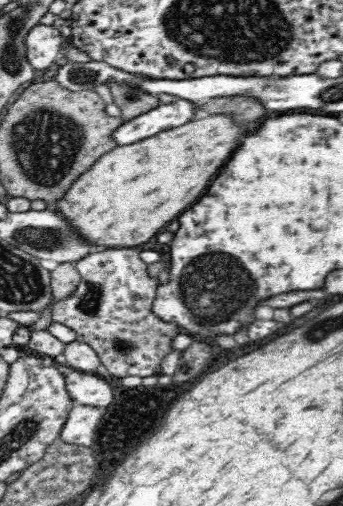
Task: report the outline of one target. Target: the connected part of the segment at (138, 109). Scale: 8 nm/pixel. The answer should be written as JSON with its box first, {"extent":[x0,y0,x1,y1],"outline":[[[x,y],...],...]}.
{"extent":[106,81,160,121],"outline":[[[115,81],[106,85],[111,91],[114,103],[121,109],[122,118],[125,121],[133,120],[136,116],[160,105],[157,96],[143,91],[141,87],[115,83]]]}

